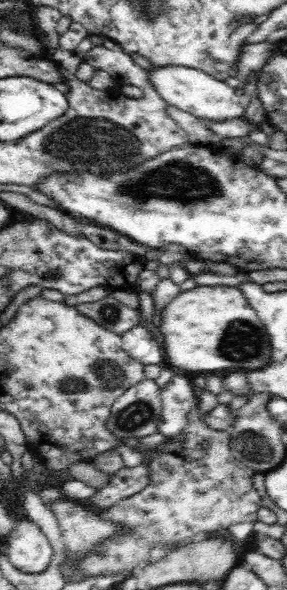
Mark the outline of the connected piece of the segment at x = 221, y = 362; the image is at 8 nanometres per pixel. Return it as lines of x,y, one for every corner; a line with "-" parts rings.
200,286
193,290
181,292
160,311
160,334
164,340
164,352
171,368
195,375
210,373
214,370
233,368
234,371
261,369
270,363
269,338
254,310
249,307
240,291
230,286

